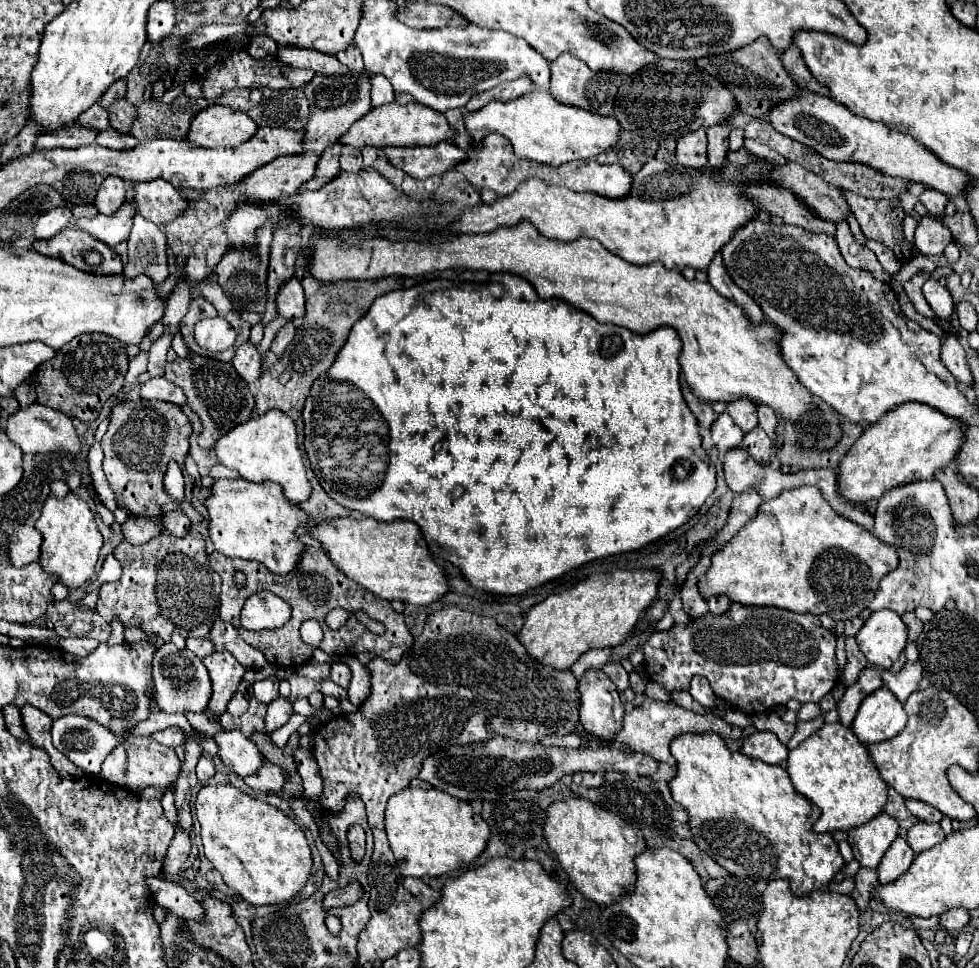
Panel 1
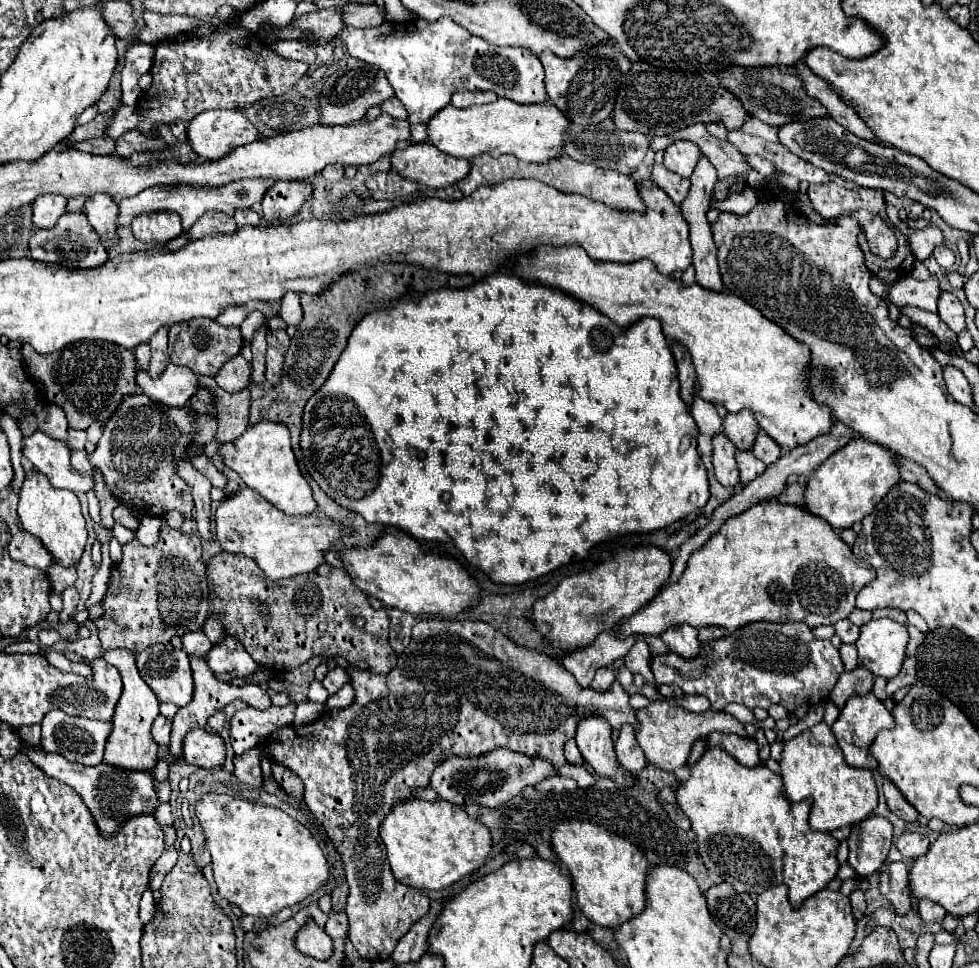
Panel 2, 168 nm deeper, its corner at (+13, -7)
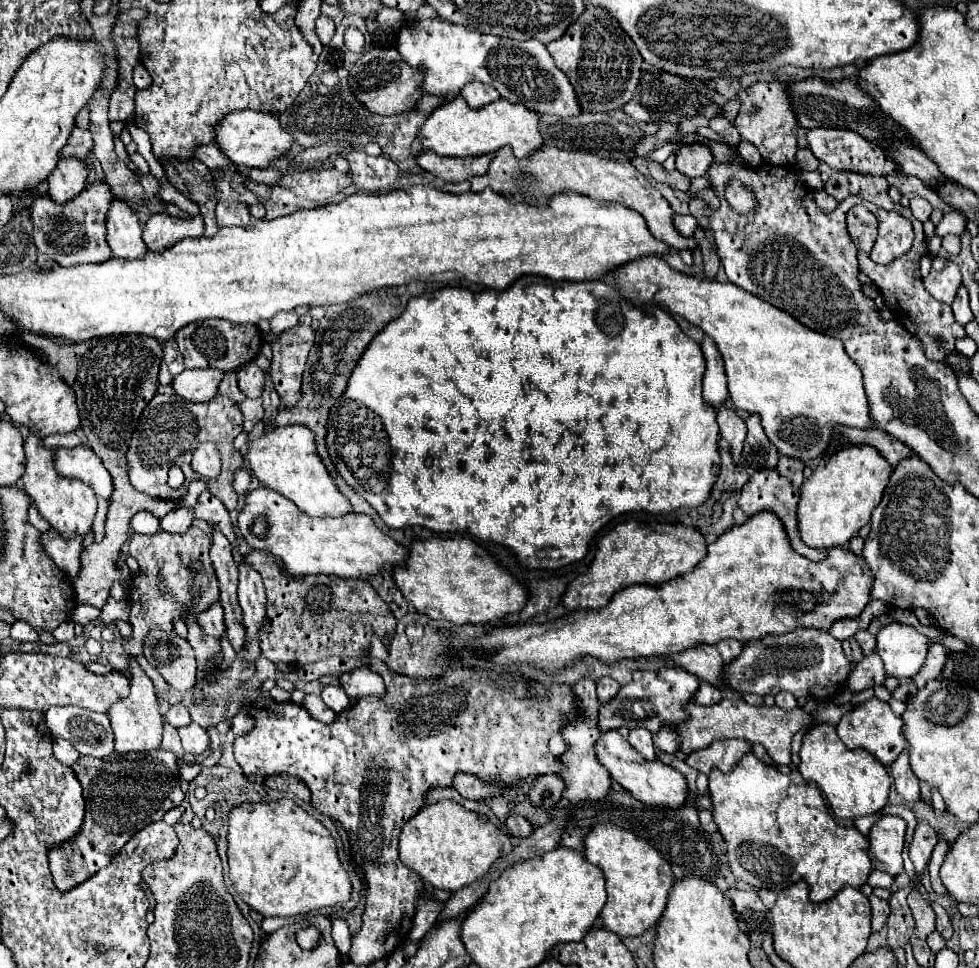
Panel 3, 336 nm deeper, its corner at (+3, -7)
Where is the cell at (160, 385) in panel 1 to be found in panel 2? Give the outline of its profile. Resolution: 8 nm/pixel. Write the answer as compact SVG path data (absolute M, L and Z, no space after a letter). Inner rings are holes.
M168 363L166 371L158 379L150 379L150 375L138 371L136 385L140 387L142 395L152 401L158 401L166 407L184 407L190 395L194 395L198 379L190 369Z

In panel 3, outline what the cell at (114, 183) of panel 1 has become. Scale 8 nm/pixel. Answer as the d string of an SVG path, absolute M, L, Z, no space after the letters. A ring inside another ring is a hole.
M114 199L108 213L108 243L112 257L120 259L140 259L148 253L142 241L142 229L138 217L132 215L130 207L122 199Z

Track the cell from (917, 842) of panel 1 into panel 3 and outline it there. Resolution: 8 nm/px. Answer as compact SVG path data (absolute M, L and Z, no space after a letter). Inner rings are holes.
M918 821L914 837L908 845L910 861L914 863L914 869L918 875L926 871L934 847L936 847L936 831L932 829L932 825L928 821Z

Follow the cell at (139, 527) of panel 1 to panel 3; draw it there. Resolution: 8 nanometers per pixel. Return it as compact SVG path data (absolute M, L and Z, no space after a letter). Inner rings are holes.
M178 507L174 511L170 511L168 515L164 515L160 519L160 527L164 531L172 531L172 533L184 533L190 529L194 521L194 511L192 507Z

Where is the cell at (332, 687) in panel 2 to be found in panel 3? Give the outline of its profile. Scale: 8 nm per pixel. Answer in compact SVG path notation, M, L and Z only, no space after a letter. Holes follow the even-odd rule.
M360 667L350 673L344 673L340 677L340 685L346 691L346 695L352 699L360 699L366 695L374 695L374 697L382 699L386 695L384 679L380 677L380 673L376 673L368 667Z

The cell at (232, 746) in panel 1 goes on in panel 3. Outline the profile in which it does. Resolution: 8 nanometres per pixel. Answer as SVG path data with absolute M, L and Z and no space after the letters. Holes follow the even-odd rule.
M190 723L186 727L180 727L178 729L178 735L180 735L182 747L184 747L186 753L206 755L210 751L210 737L208 737L206 729L202 729L200 725Z

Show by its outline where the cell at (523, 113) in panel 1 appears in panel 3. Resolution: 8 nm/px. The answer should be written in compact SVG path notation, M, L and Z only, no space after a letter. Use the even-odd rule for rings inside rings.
M458 95L456 99L440 105L430 113L424 125L418 131L424 149L430 149L442 157L468 157L468 155L486 155L496 153L500 147L510 145L516 157L528 157L532 151L542 147L542 135L538 131L540 115L528 111L520 103L510 103L504 99L472 109Z

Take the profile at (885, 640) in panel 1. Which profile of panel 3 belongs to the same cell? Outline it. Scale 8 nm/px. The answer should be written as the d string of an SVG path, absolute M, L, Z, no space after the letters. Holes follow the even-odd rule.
M896 621L886 625L876 641L876 653L882 657L886 673L898 679L912 679L924 665L930 647L928 637Z

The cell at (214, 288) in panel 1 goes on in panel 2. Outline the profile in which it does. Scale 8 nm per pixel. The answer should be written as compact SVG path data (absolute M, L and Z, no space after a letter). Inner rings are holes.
M224 307L222 311L220 311L220 315L216 317L216 321L220 323L220 325L240 325L242 321L246 319L246 313L244 313L244 309L240 309L240 307Z

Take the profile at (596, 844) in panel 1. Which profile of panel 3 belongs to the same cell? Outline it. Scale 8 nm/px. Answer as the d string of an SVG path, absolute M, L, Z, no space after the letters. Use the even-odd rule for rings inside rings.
M598 825L584 839L584 855L590 863L598 865L606 877L608 901L600 913L604 927L618 937L638 937L656 925L668 901L668 893L676 883L668 861L642 837L618 827Z

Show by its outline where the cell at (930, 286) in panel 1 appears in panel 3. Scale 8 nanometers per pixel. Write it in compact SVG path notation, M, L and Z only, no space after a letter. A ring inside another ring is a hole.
M934 257L932 269L928 277L924 277L924 287L928 293L932 293L938 301L942 303L952 303L956 297L956 291L962 283L962 273L960 267L944 257Z

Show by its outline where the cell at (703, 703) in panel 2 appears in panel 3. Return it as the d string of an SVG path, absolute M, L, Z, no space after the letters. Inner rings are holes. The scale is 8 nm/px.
M702 683L702 685L700 685L700 691L696 693L694 703L696 703L696 705L714 705L714 703L718 703L720 699L722 699L722 691L720 691L718 687L714 687L714 685L710 685L710 683Z

